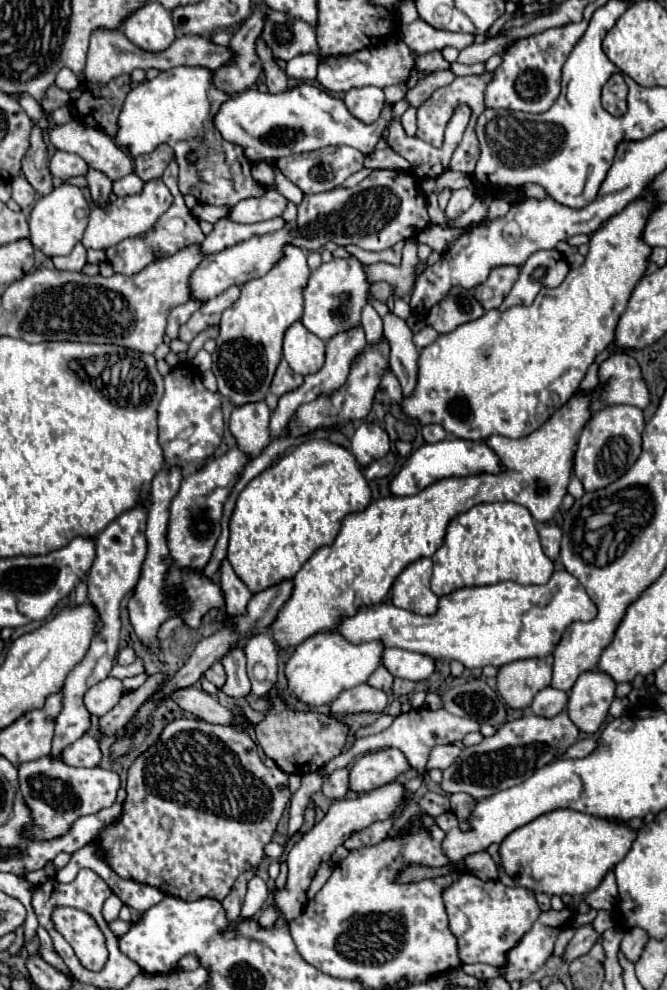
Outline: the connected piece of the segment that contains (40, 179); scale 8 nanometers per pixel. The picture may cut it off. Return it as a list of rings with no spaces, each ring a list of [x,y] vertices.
[[[38,127],[32,129],[30,135],[30,149],[26,157],[22,159],[22,171],[28,179],[28,183],[36,189],[40,195],[48,195],[54,189],[52,175],[48,171],[48,151],[42,137],[42,131]]]

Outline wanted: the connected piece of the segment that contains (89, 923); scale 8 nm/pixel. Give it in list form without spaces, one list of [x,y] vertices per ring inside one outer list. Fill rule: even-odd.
[[[60,907],[54,911],[54,925],[72,945],[82,967],[88,971],[102,971],[108,955],[106,939],[92,915],[86,915],[86,911],[78,911],[74,907]]]

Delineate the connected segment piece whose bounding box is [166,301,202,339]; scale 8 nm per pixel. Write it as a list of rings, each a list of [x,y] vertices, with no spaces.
[[[188,301],[188,303],[182,303],[182,305],[174,307],[174,309],[170,311],[170,315],[168,315],[166,335],[168,335],[170,339],[176,339],[176,337],[178,337],[178,329],[180,329],[180,325],[186,323],[186,321],[190,319],[190,315],[192,315],[196,309],[200,309],[200,307],[202,307],[200,301]]]

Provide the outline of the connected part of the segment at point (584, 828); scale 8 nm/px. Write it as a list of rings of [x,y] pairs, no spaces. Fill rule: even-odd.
[[[556,809],[512,831],[500,845],[500,857],[506,873],[520,887],[546,895],[586,895],[626,857],[634,839],[636,831],[624,823],[572,809]]]

